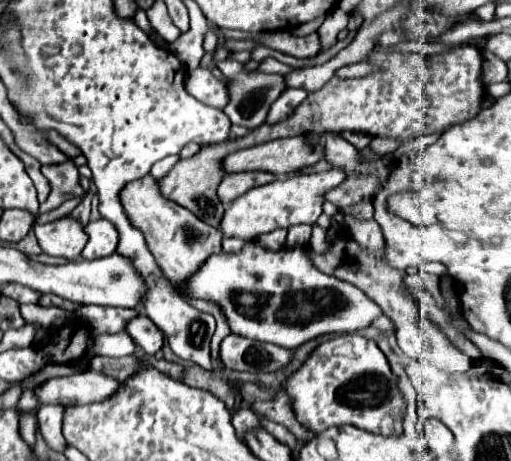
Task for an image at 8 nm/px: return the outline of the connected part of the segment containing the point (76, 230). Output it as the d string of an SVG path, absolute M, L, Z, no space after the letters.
M64 216L46 224L36 224L34 234L44 254L60 256L66 260L76 260L88 242L84 224L80 224L80 220L72 216Z

